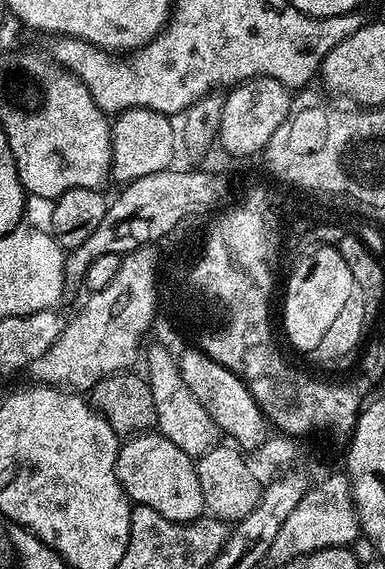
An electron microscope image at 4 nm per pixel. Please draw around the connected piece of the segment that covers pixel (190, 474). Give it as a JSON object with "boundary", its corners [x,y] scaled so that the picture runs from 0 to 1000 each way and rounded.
{"boundary":[[[353,763],[325,772],[301,798],[301,837],[325,872],[353,886],[390,889],[390,896],[410,896],[421,910],[442,910],[465,921],[514,912],[532,891],[501,803],[462,791],[462,784],[429,766],[384,764],[395,763]]]}

